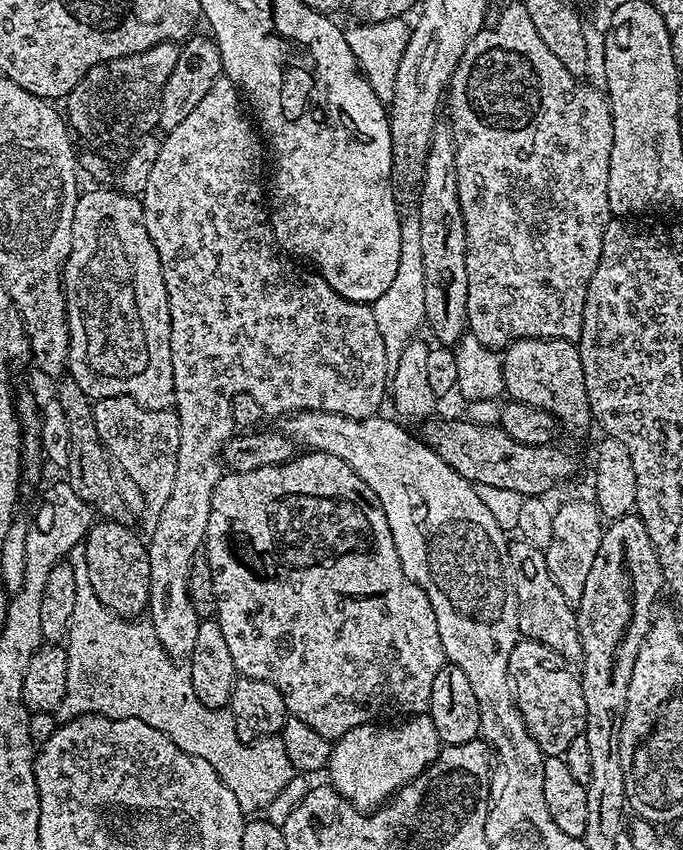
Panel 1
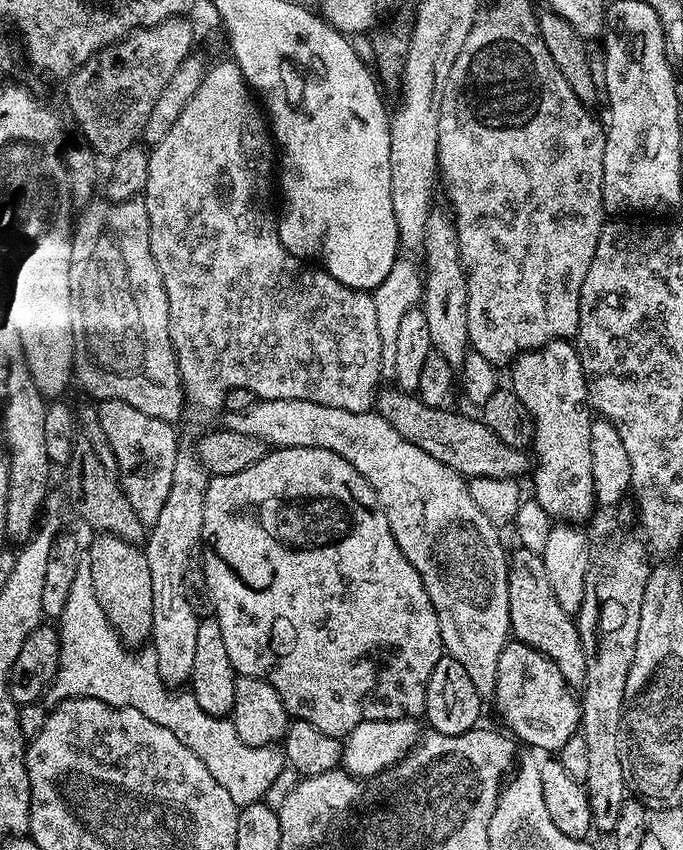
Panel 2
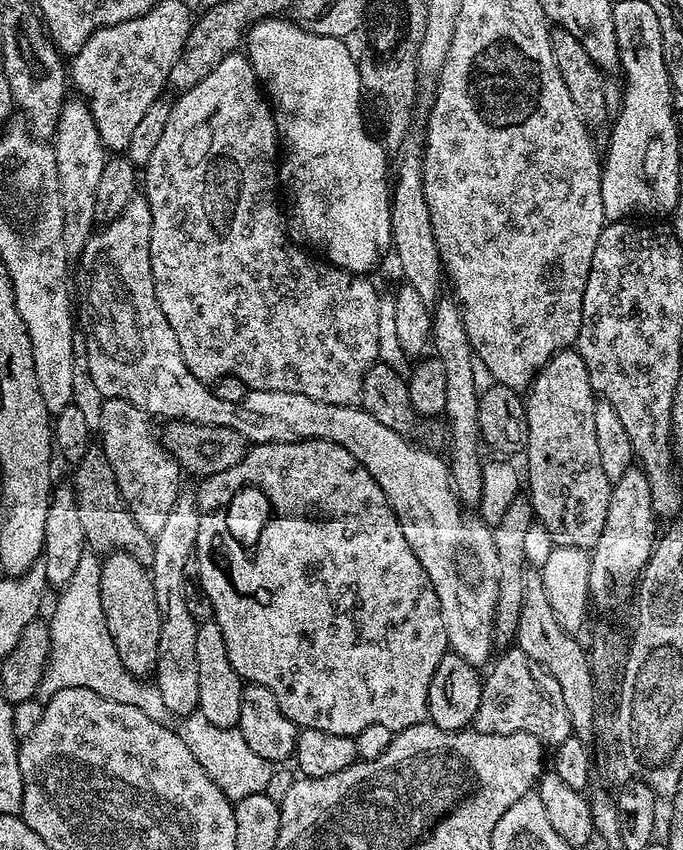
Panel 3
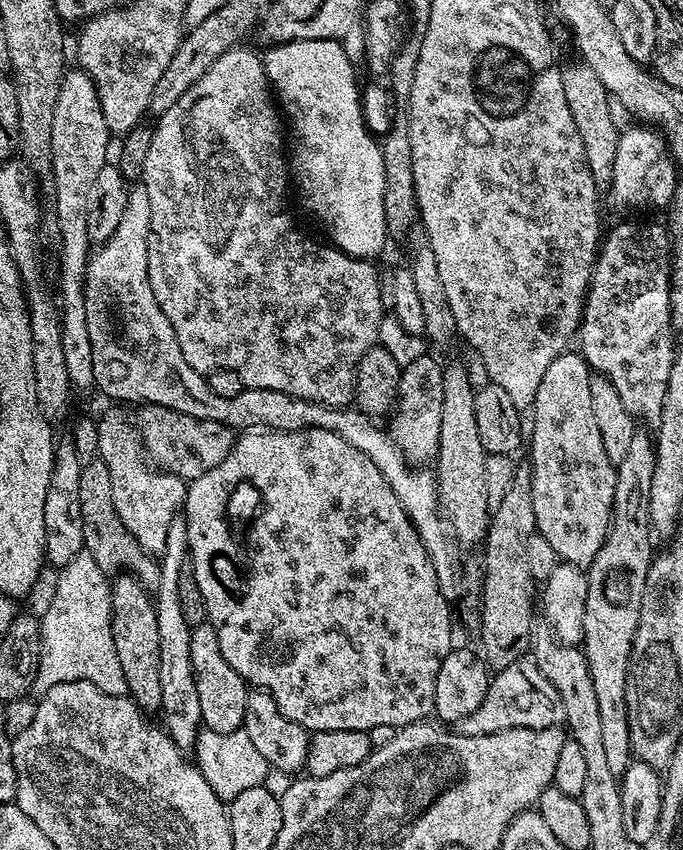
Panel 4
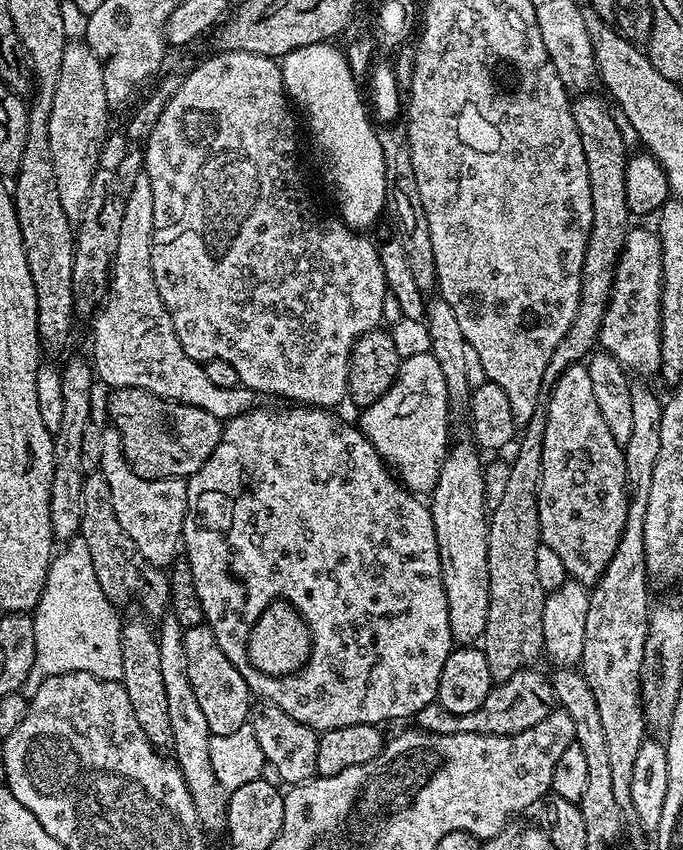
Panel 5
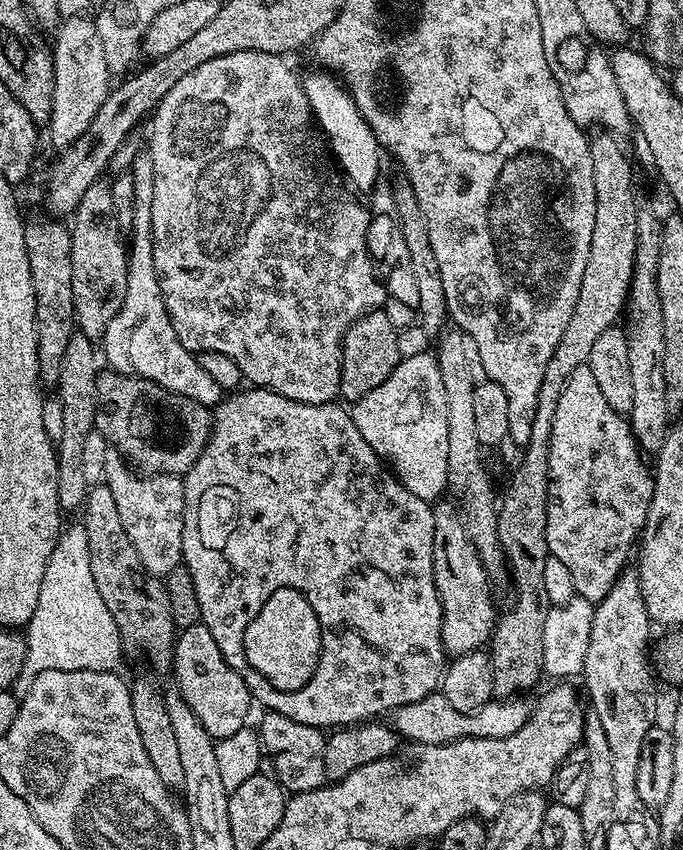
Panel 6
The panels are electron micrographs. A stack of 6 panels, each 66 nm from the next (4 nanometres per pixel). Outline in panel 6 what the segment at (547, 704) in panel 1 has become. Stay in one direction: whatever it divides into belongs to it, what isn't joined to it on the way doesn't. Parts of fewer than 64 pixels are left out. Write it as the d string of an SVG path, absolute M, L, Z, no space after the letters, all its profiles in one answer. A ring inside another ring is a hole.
M437 690L418 702L398 706L390 714L390 724L397 737L414 744L449 744L470 738L506 738L528 721L533 705L524 698L493 698L483 704L478 712L459 712L446 702L444 693Z

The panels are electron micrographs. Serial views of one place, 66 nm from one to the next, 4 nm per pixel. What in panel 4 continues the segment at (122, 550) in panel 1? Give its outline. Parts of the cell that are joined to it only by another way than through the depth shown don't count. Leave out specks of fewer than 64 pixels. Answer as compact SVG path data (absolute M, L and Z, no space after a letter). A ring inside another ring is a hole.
M131 574L117 575L111 585L114 654L118 654L118 662L122 665L128 696L135 700L141 712L159 713L162 706L161 657L158 646L158 614L153 597L140 579Z

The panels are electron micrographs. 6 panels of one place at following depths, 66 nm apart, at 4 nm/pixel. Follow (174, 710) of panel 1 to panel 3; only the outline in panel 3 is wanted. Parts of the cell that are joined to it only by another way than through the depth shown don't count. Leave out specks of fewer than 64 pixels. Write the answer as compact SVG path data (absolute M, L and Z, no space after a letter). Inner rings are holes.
M84 551L82 559L78 561L78 570L74 570L74 578L70 578L67 586L57 595L60 597L56 600L52 620L47 621L52 643L48 669L44 671L35 699L47 702L58 690L85 688L94 690L94 694L102 694L102 698L126 702L126 706L138 706L138 710L142 710L142 714L150 714L150 718L167 721L170 713L166 702L162 702L162 694L156 689L155 683L132 676L130 670L122 666L118 650L114 650L114 642L106 630L106 618L102 614L100 561L99 555ZM194 711L179 721L178 731L182 742L190 746L190 754L198 758L198 762L206 770L206 774L233 802L242 798L250 798L250 794L265 791L272 780L273 765L267 760L258 758L250 746L246 746L246 738L236 728L214 726L214 722L206 722L201 712Z

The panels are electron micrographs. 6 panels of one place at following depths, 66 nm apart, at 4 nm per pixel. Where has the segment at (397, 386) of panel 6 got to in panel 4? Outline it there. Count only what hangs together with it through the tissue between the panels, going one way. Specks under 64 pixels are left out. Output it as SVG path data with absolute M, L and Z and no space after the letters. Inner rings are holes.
M425 354L414 358L414 362L404 366L400 374L400 395L390 413L386 431L413 466L431 465L438 454L438 442L442 434L443 373L441 361L436 361L431 354Z

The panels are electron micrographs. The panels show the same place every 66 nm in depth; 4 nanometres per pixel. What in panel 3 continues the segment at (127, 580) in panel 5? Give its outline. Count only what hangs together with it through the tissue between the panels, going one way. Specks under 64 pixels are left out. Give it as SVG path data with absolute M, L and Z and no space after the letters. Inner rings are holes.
M90 446L86 454L74 466L76 472L70 477L73 490L76 491L78 515L82 522L84 539L87 547L96 554L125 552L130 558L138 558L145 566L151 565L154 558L154 540L134 522L134 514L126 506L122 494L118 490L118 482L114 478L114 470L110 470L110 462L103 449Z

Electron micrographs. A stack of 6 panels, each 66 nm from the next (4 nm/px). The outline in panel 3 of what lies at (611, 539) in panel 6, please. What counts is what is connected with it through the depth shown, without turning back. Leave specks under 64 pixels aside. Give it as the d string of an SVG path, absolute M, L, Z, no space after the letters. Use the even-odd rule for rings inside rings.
M561 350L551 356L536 373L526 392L526 422L528 423L528 476L526 472L526 496L532 501L532 515L552 535L553 545L562 548L590 550L606 526L606 510L610 506L613 481L602 470L598 454L598 439L594 430L594 410L598 397L590 386L590 374L586 374L586 362L575 350Z

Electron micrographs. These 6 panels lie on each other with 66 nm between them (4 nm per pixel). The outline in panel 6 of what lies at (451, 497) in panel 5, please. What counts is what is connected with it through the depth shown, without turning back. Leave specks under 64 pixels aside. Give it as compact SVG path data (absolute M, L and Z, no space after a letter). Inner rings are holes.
M444 498L433 507L432 513L434 582L442 606L442 642L445 653L455 658L467 652L481 651L491 641L492 632L496 629L498 608L492 605L493 585L478 558L474 542L470 542L468 531L464 529L464 518L459 507L451 499Z

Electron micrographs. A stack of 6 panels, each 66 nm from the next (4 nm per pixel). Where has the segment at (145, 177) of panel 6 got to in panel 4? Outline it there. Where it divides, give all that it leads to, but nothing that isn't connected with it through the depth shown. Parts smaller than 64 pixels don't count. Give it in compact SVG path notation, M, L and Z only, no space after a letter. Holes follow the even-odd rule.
M140 182L129 187L126 210L122 222L118 222L118 230L114 230L108 241L99 245L88 259L84 292L95 387L101 388L112 402L129 400L133 406L166 406L194 418L222 422L233 430L297 432L303 428L321 428L338 434L338 438L346 438L350 446L362 450L362 454L382 470L382 478L386 478L390 490L398 494L402 510L408 512L420 541L424 543L438 574L440 589L445 596L455 597L460 588L461 549L442 519L435 475L427 467L409 464L387 431L381 425L379 428L373 417L364 415L355 407L329 408L326 404L315 404L312 400L261 388L245 388L234 398L214 394L207 379L182 358L174 326L170 326L170 318L162 314L162 306L158 306L158 298L154 298L148 269L148 241L151 239L150 194L146 194L146 186Z

